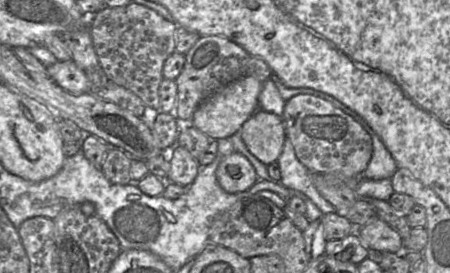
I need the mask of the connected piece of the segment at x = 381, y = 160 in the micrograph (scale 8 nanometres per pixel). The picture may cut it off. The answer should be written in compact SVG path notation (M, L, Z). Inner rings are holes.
M346 109L346 113L351 115L364 128L364 130L368 132L373 142L373 154L371 160L361 176L371 180L385 178L391 179L398 169L398 166L390 151L386 148L377 133L359 114L352 109Z

